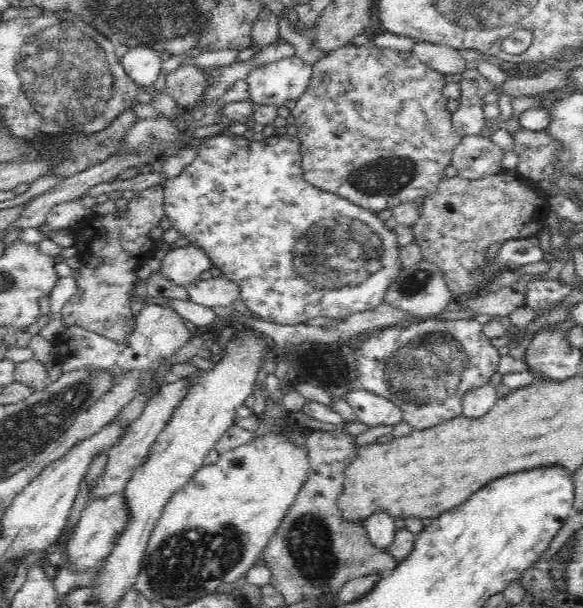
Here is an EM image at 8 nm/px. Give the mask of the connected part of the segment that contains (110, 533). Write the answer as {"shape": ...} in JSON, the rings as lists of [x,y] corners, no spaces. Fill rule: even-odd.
{"shape":[[[114,494],[99,500],[89,502],[81,512],[80,520],[67,543],[67,563],[65,568],[71,572],[84,572],[98,566],[107,559],[111,549],[115,547],[115,538],[125,529],[128,522],[128,507],[125,494]]]}

